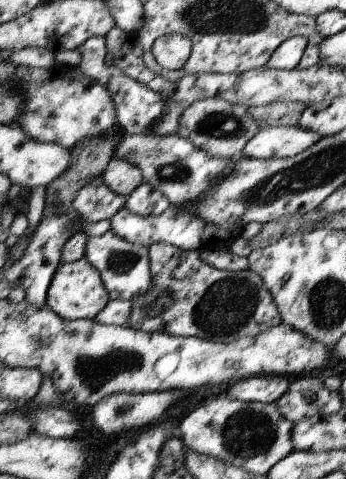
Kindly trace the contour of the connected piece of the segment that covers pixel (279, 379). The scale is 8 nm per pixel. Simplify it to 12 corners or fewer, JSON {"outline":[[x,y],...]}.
{"outline":[[283,376],[236,381],[226,396],[245,403],[276,403],[288,390]]}

